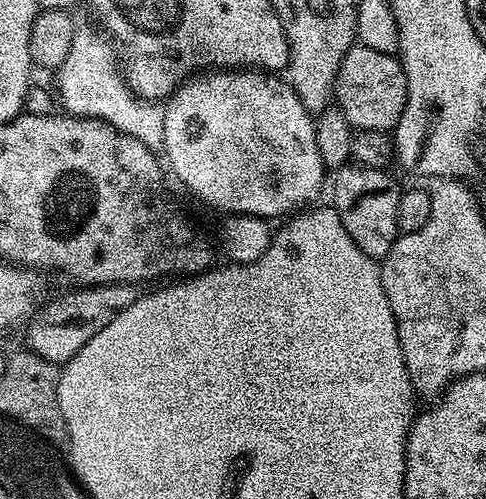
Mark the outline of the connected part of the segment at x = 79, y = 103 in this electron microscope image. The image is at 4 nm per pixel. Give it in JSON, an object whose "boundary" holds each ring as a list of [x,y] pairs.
{"boundary":[[[77,28],[74,43],[70,43],[70,55],[58,70],[56,85],[60,88],[58,101],[63,112],[74,117],[94,117],[114,126],[120,133],[138,139],[147,149],[159,150],[164,144],[164,105],[156,101],[146,101],[136,96],[128,88],[121,70],[118,68],[118,55],[112,51],[114,45],[107,36],[95,28]]]}

